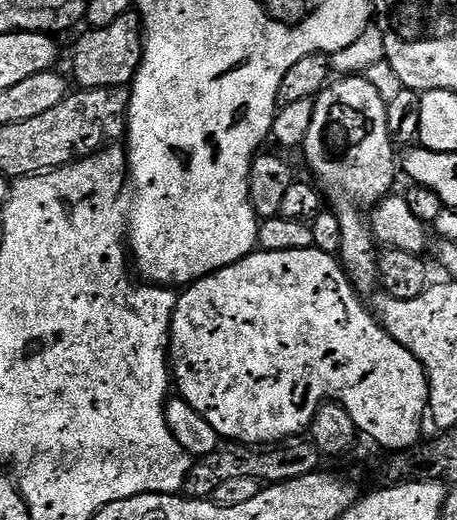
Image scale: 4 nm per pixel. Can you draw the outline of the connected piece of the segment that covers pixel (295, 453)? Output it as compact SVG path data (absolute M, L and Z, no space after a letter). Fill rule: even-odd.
M303 435L287 437L284 441L266 441L260 445L247 445L244 441L224 440L212 453L205 454L205 456L198 458L192 464L191 474L187 476L185 493L186 496L192 499L207 499L214 495L217 487L221 487L221 483L225 483L229 479L238 479L239 477L257 479L261 483L297 479L301 475L309 475L316 472L320 468L319 460L321 460L319 448Z

